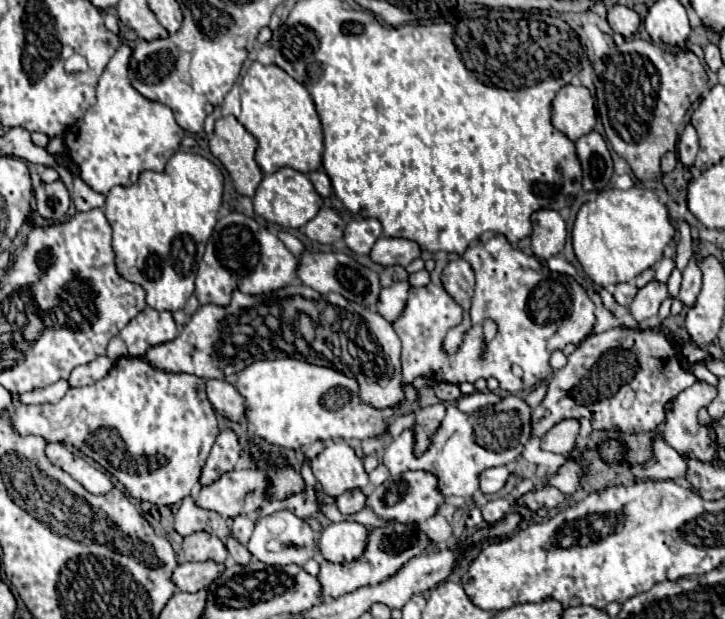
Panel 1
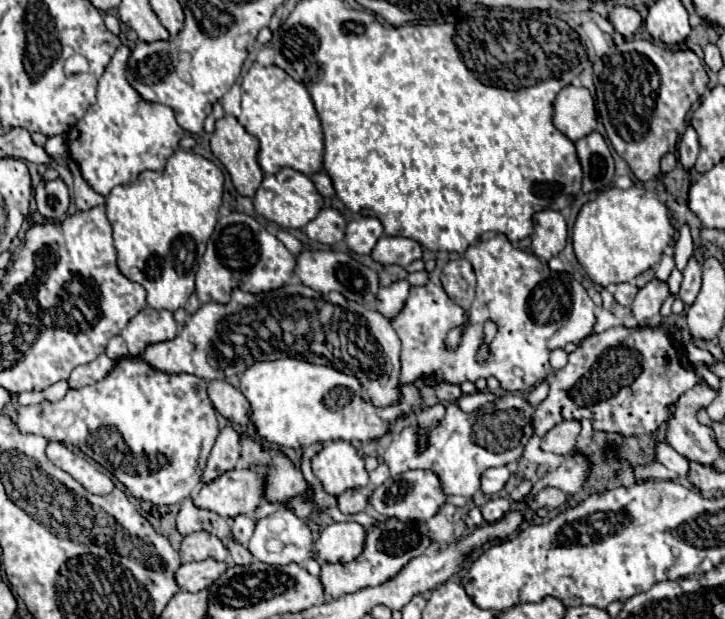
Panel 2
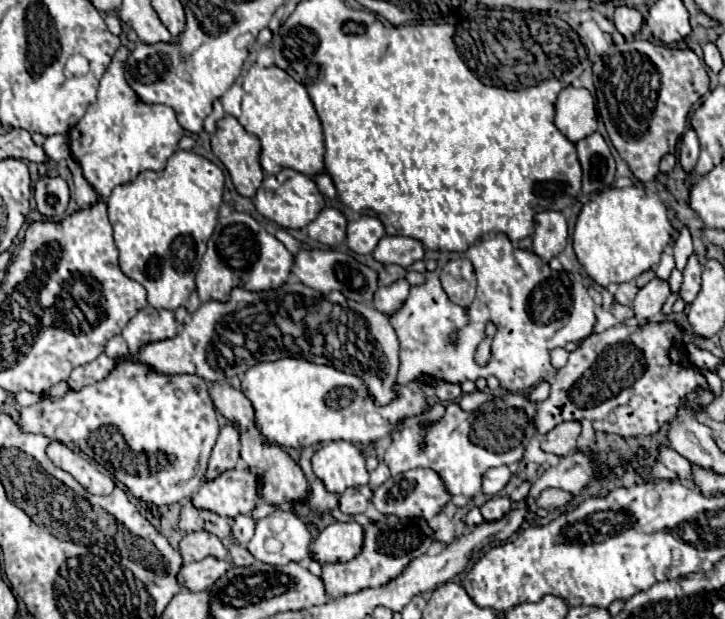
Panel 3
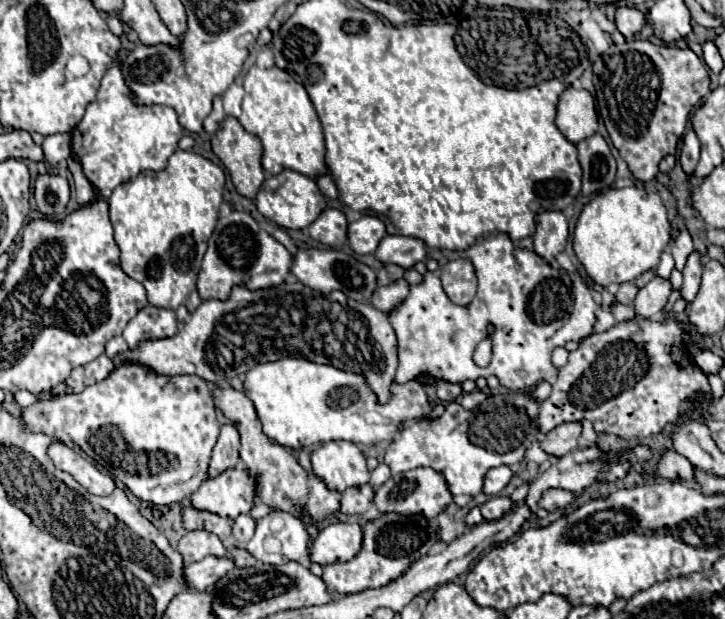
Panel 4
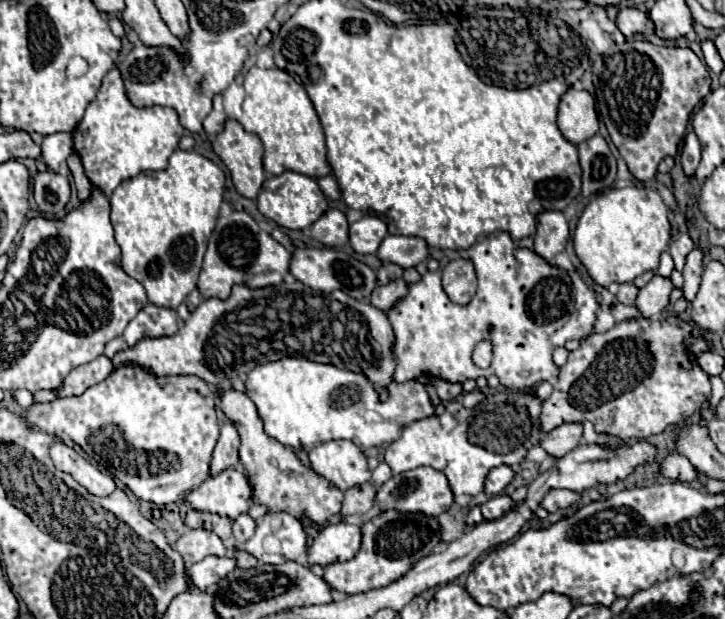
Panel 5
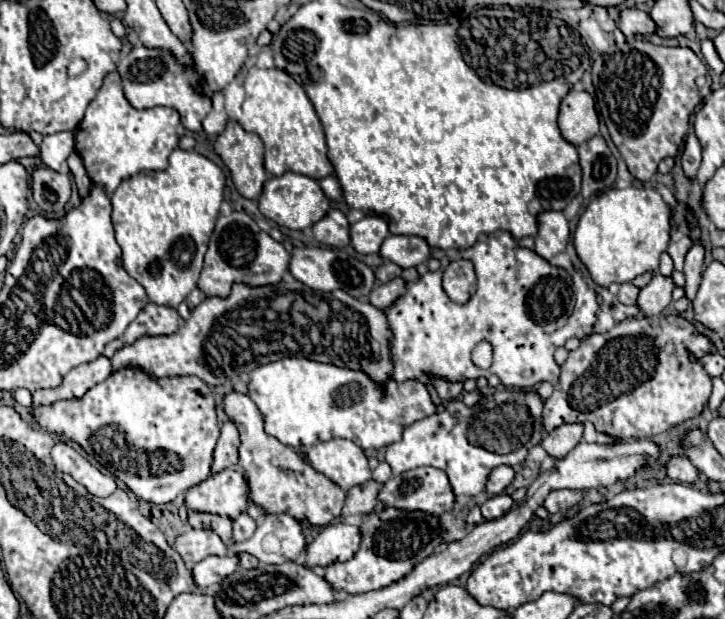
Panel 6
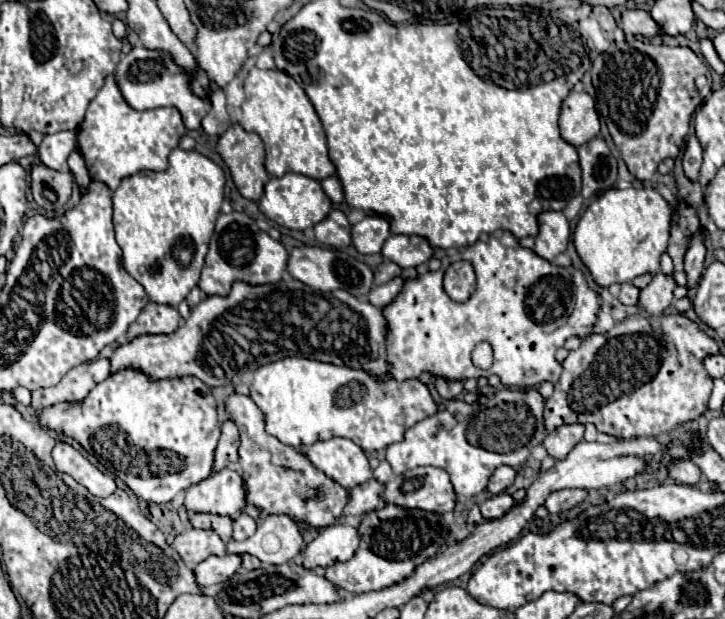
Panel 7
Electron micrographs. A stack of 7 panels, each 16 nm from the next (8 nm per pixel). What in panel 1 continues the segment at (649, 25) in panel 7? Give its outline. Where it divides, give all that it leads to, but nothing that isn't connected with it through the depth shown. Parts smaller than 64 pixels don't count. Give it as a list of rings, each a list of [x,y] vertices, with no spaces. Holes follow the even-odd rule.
[[[614,4],[608,10],[606,20],[612,26],[612,30],[618,32],[618,34],[622,34],[624,38],[632,36],[638,30],[638,24],[640,24],[640,16],[634,10],[630,10],[626,6],[620,6],[620,4]]]

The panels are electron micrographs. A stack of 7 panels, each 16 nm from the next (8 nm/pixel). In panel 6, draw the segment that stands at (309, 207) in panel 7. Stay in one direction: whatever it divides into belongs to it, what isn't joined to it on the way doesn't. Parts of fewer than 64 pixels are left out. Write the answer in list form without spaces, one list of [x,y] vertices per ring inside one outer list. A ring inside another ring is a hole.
[[[284,172],[282,176],[274,176],[266,180],[262,194],[258,198],[258,210],[266,218],[274,220],[278,226],[290,230],[304,230],[310,228],[314,222],[318,222],[330,210],[330,204],[314,178],[296,172]]]

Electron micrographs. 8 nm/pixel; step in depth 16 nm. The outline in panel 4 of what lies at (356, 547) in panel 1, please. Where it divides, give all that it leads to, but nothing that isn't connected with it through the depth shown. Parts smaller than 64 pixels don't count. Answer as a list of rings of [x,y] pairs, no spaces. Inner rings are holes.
[[[334,522],[326,526],[310,548],[310,560],[318,564],[348,562],[360,552],[362,526],[350,522]]]

